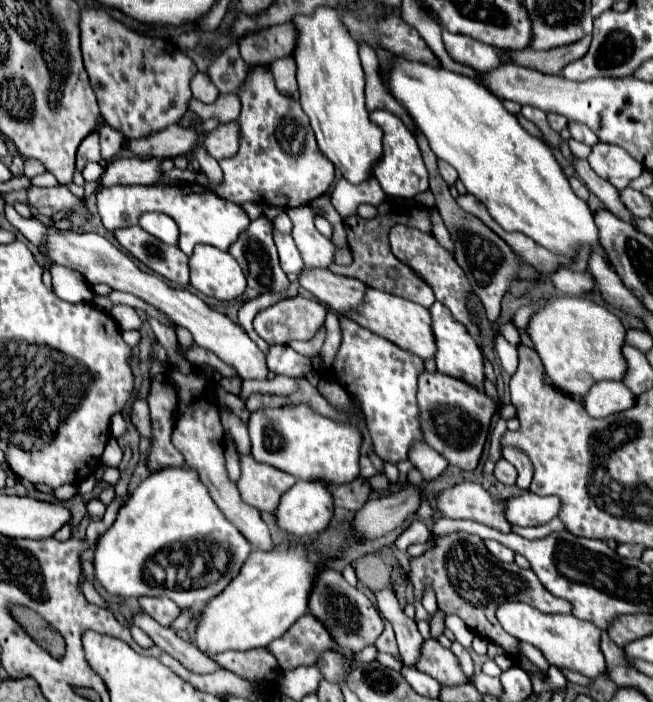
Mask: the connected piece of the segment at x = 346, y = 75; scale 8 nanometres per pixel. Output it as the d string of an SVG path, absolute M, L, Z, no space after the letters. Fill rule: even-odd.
M318 8L312 16L294 16L292 22L300 34L294 52L294 60L298 64L300 104L304 106L304 112L310 118L310 126L316 134L318 148L340 170L342 178L346 178L352 184L360 184L372 176L372 168L382 156L382 132L380 126L370 124L368 110L364 104L364 72L358 58L358 44L354 44L344 24L340 24L340 14L332 8Z

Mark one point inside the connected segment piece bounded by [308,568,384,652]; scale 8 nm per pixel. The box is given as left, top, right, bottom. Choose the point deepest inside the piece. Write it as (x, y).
(354, 623)

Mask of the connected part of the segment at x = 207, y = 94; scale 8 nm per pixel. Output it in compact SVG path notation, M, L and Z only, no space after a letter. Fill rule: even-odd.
M198 72L194 78L192 78L192 96L204 104L212 104L216 98L218 98L218 90L216 86L210 82L208 74L204 72Z

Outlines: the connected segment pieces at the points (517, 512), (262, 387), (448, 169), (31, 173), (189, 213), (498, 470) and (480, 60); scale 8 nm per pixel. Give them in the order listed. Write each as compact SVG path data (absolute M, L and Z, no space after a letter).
M522 492L504 504L504 516L512 526L546 524L558 516L558 510L560 500L556 496L536 496L532 492Z
M284 375L275 376L270 380L243 380L240 397L245 401L252 393L288 395L297 388L296 379Z
M438 162L438 170L440 170L440 176L444 178L444 182L448 182L448 186L454 186L456 184L456 180L458 180L458 174L456 174L456 170L450 166L450 164L446 164L446 162Z
M25 160L24 161L24 175L32 179L36 175L40 175L46 172L44 166L38 160Z
M180 184L180 186L110 186L100 188L98 194L98 214L108 230L128 228L136 226L142 212L164 212L170 216L180 230L178 248L192 256L192 250L196 244L208 244L216 246L218 250L228 250L232 240L238 238L238 234L250 224L248 216L242 212L238 204L232 204L220 196L216 196L212 190L200 186L200 184Z
M502 458L502 460L496 464L496 468L494 468L494 476L496 476L498 482L512 486L512 484L516 482L516 468L514 468L508 460Z
M442 30L442 38L444 38L446 52L460 64L466 64L484 72L498 64L496 50L480 40L472 40L470 36L464 36L464 34L452 34L448 30Z

